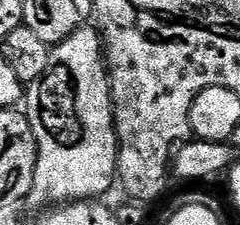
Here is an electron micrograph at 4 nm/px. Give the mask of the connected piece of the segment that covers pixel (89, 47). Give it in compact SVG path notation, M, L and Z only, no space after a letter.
M84 26L78 28L69 38L65 38L59 44L51 48L49 66L45 74L41 74L39 80L35 80L25 92L25 115L27 117L27 127L31 138L35 142L35 173L31 179L31 190L29 193L30 203L47 204L43 206L63 206L68 202L91 202L96 198L103 198L103 195L114 185L117 180L117 165L119 163L119 145L115 138L115 121L113 119L113 109L111 106L111 85L105 67L105 54L102 50L101 37L94 27Z

